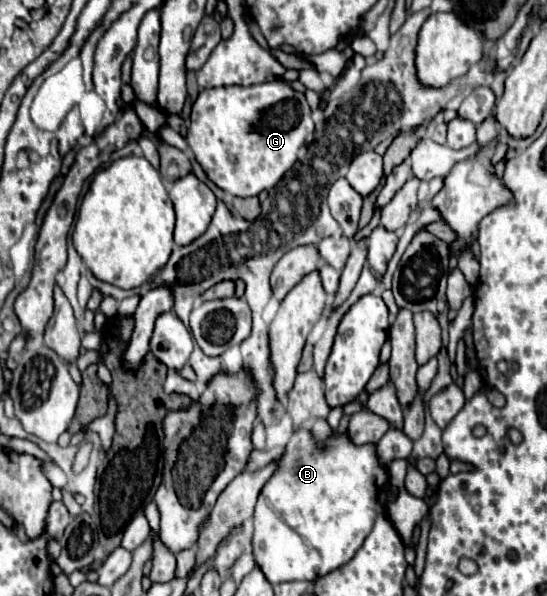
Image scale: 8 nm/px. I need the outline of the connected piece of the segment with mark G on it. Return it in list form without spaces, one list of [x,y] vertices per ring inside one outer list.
[[[282,80],[262,82],[256,86],[222,86],[202,90],[192,106],[190,122],[186,140],[208,178],[224,192],[242,198],[270,190],[296,162],[296,152],[306,142],[306,136],[314,132],[312,112],[304,94],[292,90]]]

